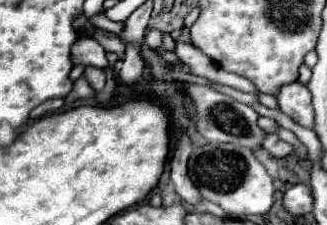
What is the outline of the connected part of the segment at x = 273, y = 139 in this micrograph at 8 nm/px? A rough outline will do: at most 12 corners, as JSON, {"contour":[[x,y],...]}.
{"contour":[[267,135],[265,149],[273,157],[287,157],[295,153],[291,143],[277,135]]}

